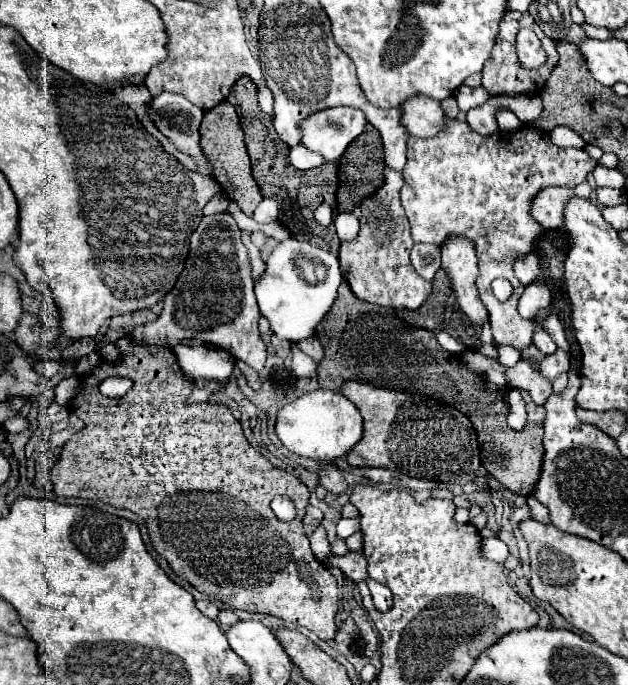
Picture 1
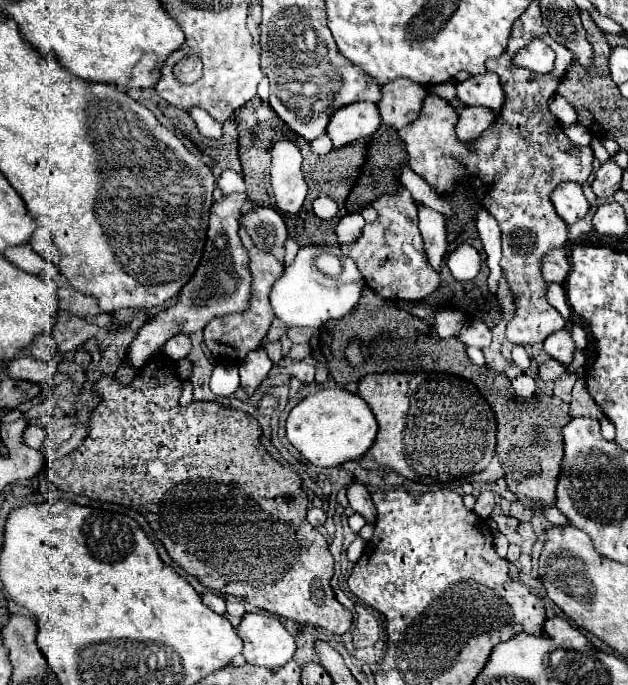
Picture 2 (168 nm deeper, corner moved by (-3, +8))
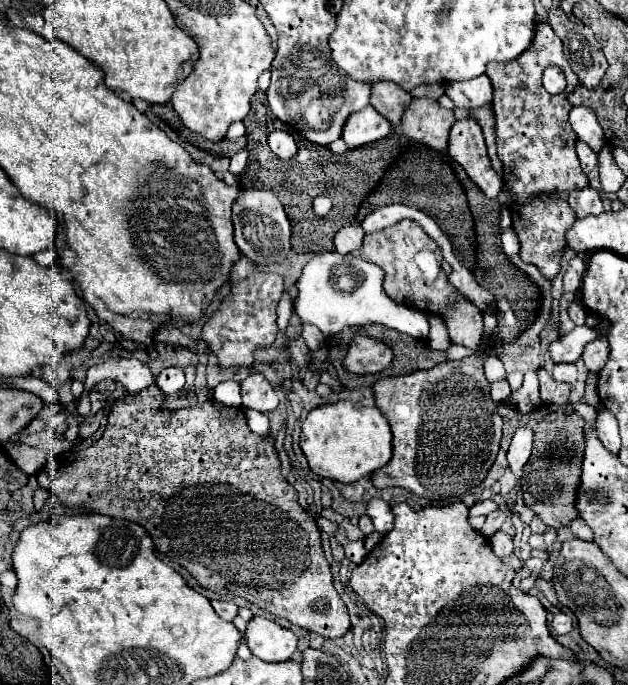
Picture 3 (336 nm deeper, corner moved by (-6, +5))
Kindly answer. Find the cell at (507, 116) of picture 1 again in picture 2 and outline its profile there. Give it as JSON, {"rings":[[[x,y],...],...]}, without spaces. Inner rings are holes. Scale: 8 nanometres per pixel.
{"rings":[[[494,72],[470,76],[464,82],[456,84],[456,96],[466,106],[486,106],[494,112],[500,112],[504,104],[504,92],[500,90],[500,80]]]}

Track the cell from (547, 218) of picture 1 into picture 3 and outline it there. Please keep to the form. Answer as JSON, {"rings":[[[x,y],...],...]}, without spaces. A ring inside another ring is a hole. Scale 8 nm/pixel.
{"rings":[[[585,187],[585,189],[575,189],[569,193],[569,205],[575,211],[577,219],[589,217],[589,215],[599,215],[603,213],[603,203],[597,191]]]}

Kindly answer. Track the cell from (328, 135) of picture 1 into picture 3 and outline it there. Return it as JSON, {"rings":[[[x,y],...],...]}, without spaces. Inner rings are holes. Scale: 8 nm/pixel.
{"rings":[[[369,105],[357,113],[351,113],[351,117],[347,119],[347,123],[343,127],[341,139],[351,149],[355,149],[355,147],[379,141],[379,139],[387,137],[391,131],[393,131],[391,123]]]}

